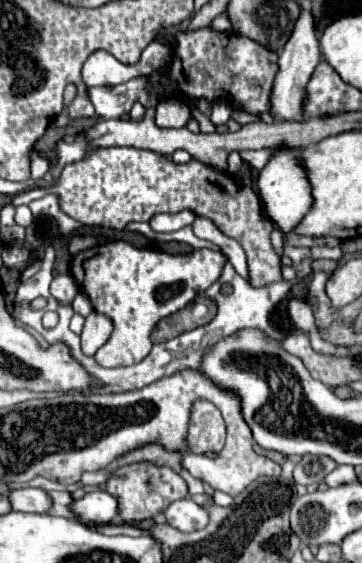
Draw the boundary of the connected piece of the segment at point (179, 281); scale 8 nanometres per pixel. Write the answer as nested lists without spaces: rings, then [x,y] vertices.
[[[117,240],[117,242],[107,242],[89,250],[83,250],[73,256],[71,260],[71,276],[77,282],[79,290],[91,300],[91,306],[95,312],[107,314],[113,320],[113,332],[111,338],[101,346],[95,354],[95,360],[99,366],[105,368],[115,368],[115,366],[131,366],[141,362],[149,352],[151,352],[151,330],[161,318],[171,316],[173,312],[185,308],[189,302],[193,302],[195,296],[203,294],[211,284],[215,284],[227,264],[227,256],[221,250],[209,250],[209,248],[199,248],[189,254],[167,254],[159,250],[149,250],[149,248],[135,248],[129,242]]]

